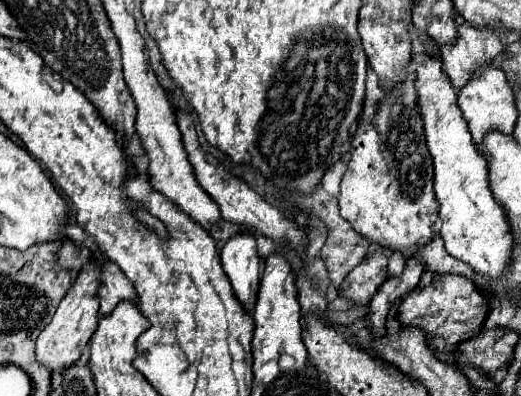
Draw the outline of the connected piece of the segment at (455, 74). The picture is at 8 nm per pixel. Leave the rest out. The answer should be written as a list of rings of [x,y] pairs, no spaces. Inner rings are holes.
[[[457,18],[459,26],[459,40],[451,46],[441,48],[441,62],[443,72],[449,76],[451,86],[461,90],[469,80],[471,74],[479,66],[493,64],[505,50],[499,36],[493,30],[479,30],[467,26],[463,18]]]

